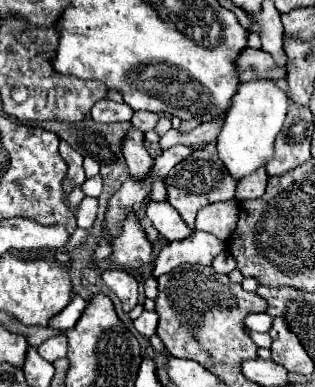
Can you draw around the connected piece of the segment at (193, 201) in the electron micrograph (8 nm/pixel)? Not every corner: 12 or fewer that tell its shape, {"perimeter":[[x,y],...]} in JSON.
{"perimeter":[[216,146],[194,150],[166,176],[168,202],[194,230],[196,212],[232,200],[238,182]]}

